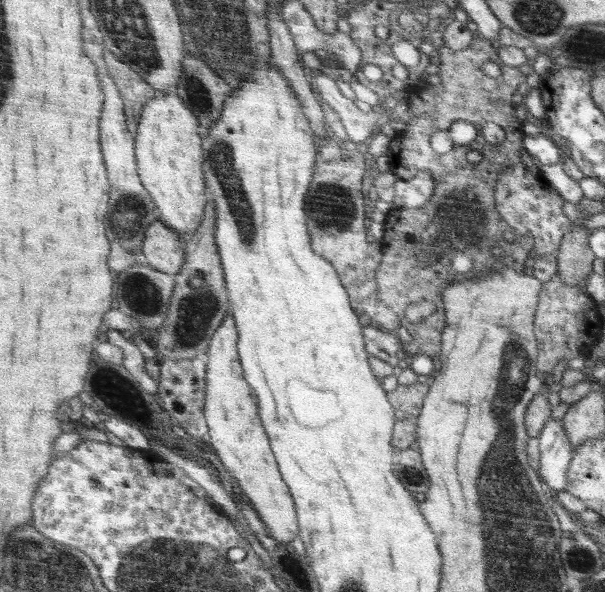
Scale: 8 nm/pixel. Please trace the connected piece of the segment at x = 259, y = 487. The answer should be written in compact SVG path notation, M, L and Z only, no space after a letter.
M228 313L222 320L221 326L217 329L209 343L209 350L204 355L206 368L206 399L204 415L209 429L210 448L217 453L218 459L224 463L228 473L231 473L241 486L242 491L248 496L249 502L256 510L262 523L266 523L266 530L269 537L272 537L274 543L290 543L294 537L298 537L298 520L289 487L282 481L280 471L276 467L274 455L270 451L270 439L265 429L262 429L260 417L258 417L258 407L256 407L256 398L252 395L250 385L242 377L242 367L238 363L238 353L236 353L236 326L232 315Z

